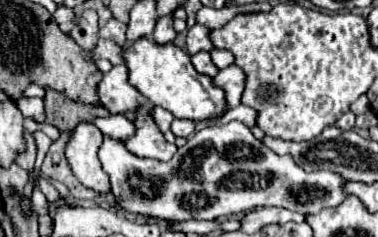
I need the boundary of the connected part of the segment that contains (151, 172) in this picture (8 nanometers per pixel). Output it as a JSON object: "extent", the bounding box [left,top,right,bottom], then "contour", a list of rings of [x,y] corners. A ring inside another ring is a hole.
{"extent":[99,122,345,220],"contour":[[[241,122],[205,126],[203,130],[187,138],[187,144],[179,148],[169,162],[139,158],[131,154],[121,140],[103,136],[103,144],[99,148],[99,160],[103,164],[103,170],[109,176],[111,192],[117,204],[125,212],[139,212],[139,214],[149,214],[149,216],[167,218],[167,220],[191,220],[191,218],[217,220],[229,214],[249,212],[259,206],[281,206],[301,214],[315,214],[323,208],[337,206],[345,198],[345,192],[341,190],[343,180],[337,174],[331,174],[327,170],[307,174],[303,168],[299,168],[293,162],[291,156],[277,156],[273,150],[269,150]]]}

